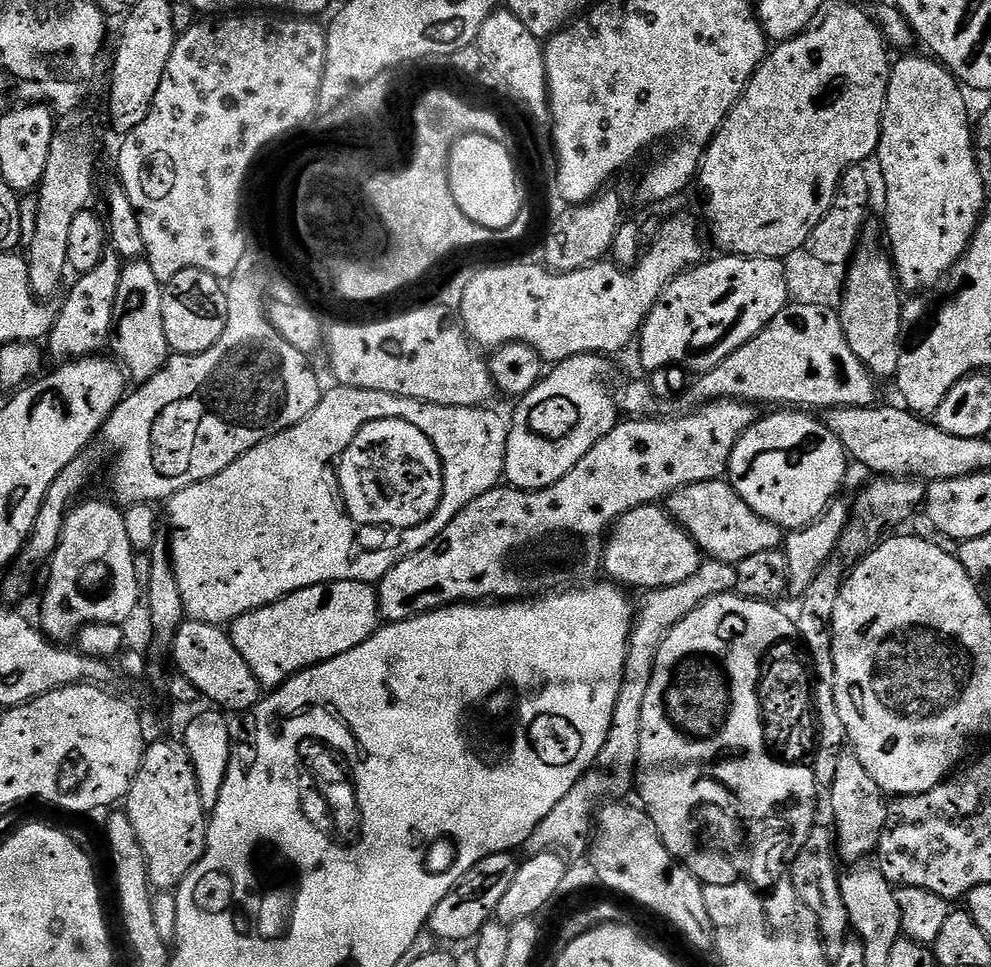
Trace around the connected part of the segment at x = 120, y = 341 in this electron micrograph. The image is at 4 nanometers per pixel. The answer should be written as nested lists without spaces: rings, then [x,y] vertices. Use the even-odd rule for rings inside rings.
[[[148,259],[130,260],[121,267],[118,298],[114,298],[114,335],[110,340],[110,352],[122,365],[127,379],[136,380],[137,385],[154,378],[154,374],[162,370],[170,355],[166,326],[162,326],[163,297],[164,289],[154,275]]]

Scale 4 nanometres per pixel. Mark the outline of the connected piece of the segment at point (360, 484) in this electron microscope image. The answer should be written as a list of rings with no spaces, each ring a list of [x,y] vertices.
[[[376,419],[355,435],[338,461],[341,503],[354,524],[413,528],[432,517],[444,493],[444,471],[433,443],[413,423]]]

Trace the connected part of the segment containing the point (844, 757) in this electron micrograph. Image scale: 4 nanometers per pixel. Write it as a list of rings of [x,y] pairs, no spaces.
[[[846,750],[838,758],[838,771],[834,774],[834,782],[830,785],[830,792],[832,792],[832,816],[836,819],[834,835],[839,859],[843,863],[845,860],[848,866],[859,865],[861,862],[867,861],[864,859],[871,852],[873,855],[879,849],[880,833],[884,831],[888,817],[888,804],[881,793],[878,782],[874,782],[874,778],[870,778],[870,774],[866,774],[866,766],[862,766],[862,762],[858,762],[856,753],[851,750]]]

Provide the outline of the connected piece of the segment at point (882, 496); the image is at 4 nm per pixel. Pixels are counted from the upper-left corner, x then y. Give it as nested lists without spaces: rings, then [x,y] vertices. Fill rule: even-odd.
[[[876,478],[873,481],[869,488],[861,490],[856,504],[854,500],[851,505],[850,519],[840,539],[839,559],[851,562],[863,560],[885,534],[896,530],[891,528],[906,523],[924,503],[925,485],[915,478]]]

